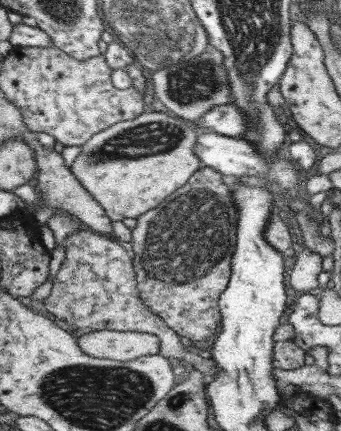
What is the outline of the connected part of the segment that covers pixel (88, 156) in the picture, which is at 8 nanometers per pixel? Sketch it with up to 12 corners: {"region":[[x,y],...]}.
{"region":[[146,111],[97,133],[71,173],[112,221],[203,167],[195,125]]}

